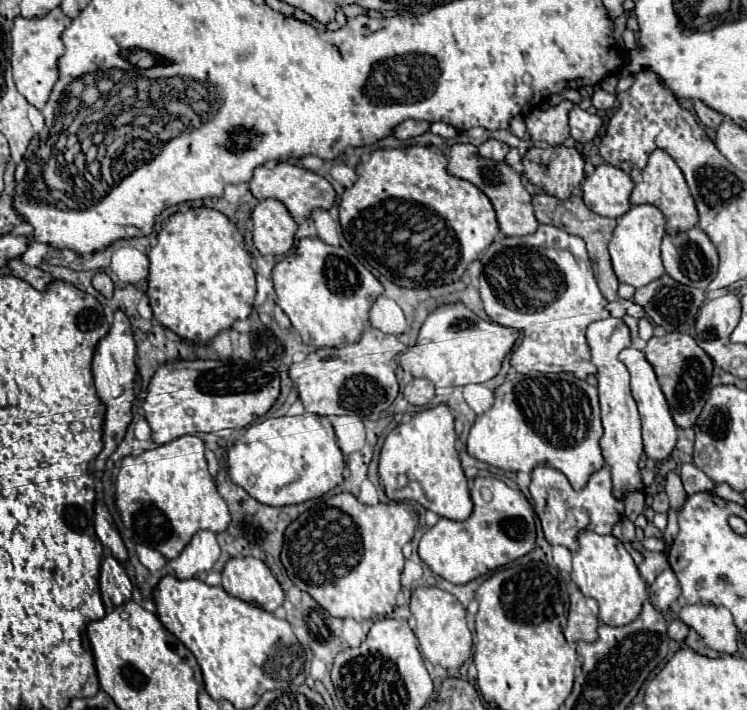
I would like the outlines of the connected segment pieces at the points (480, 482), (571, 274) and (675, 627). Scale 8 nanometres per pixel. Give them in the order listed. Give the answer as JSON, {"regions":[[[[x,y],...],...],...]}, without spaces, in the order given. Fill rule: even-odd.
{"regions":[[[[474,478],[472,488],[470,488],[470,498],[474,502],[474,510],[470,514],[468,520],[464,522],[454,522],[448,518],[440,518],[420,540],[418,544],[418,556],[422,558],[422,562],[438,576],[442,576],[444,580],[452,582],[452,584],[468,584],[470,580],[484,576],[524,554],[528,554],[534,548],[534,540],[536,540],[536,530],[534,530],[534,510],[530,506],[530,502],[526,500],[526,496],[520,490],[512,490],[508,488],[502,480],[498,478]],[[484,490],[492,492],[492,498],[488,498],[484,494]]],[[[540,226],[532,236],[512,236],[492,242],[482,252],[480,262],[484,262],[480,272],[484,312],[496,324],[522,332],[522,342],[510,356],[514,370],[520,374],[570,372],[582,380],[596,374],[584,334],[590,322],[608,318],[610,312],[604,310],[606,298],[596,284],[582,238],[556,226]]],[[[672,620],[670,624],[668,624],[668,636],[672,638],[672,640],[676,640],[676,642],[682,642],[686,636],[688,636],[688,626],[682,622],[682,620]]]]}

